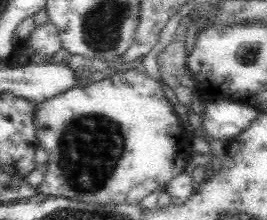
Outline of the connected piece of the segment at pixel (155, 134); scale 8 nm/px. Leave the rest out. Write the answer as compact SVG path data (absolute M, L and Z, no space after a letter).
M137 68L108 76L86 88L74 87L40 102L33 110L35 133L48 153L48 168L36 190L86 204L137 203L154 190L162 190L180 172L185 172L192 137L178 122L163 88Z

